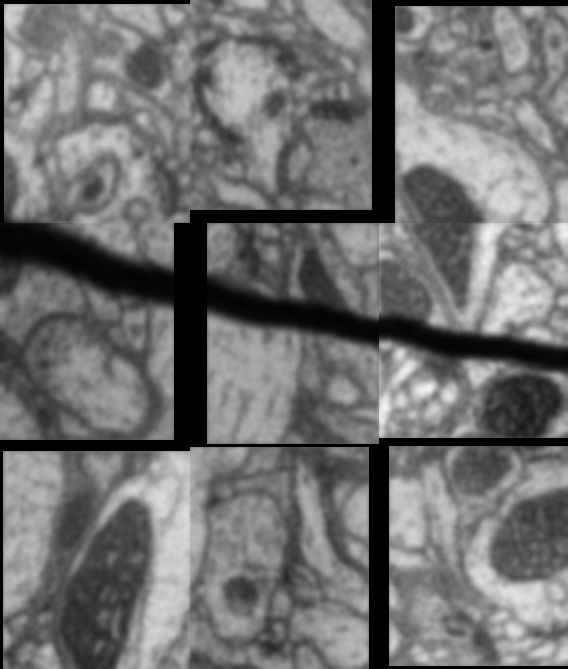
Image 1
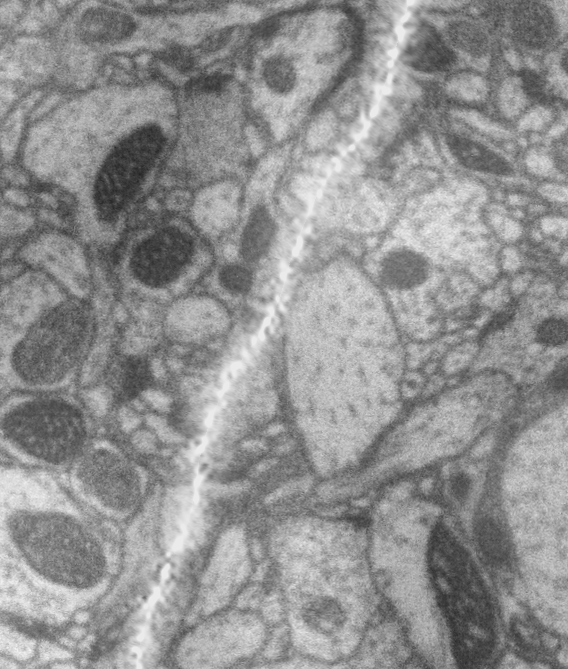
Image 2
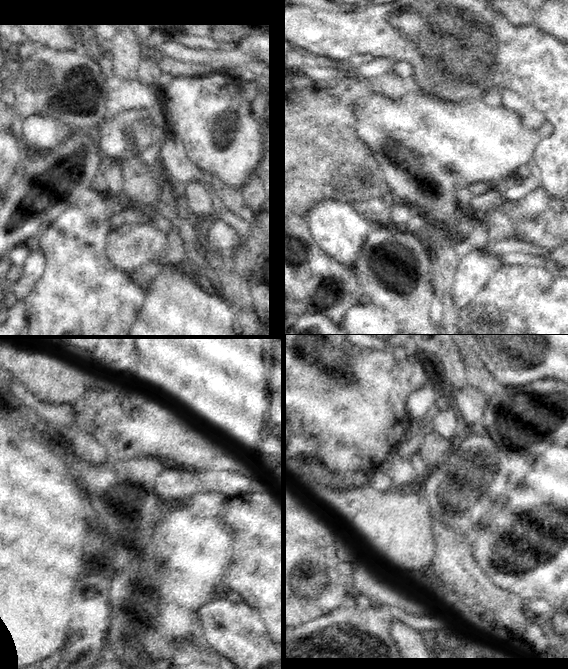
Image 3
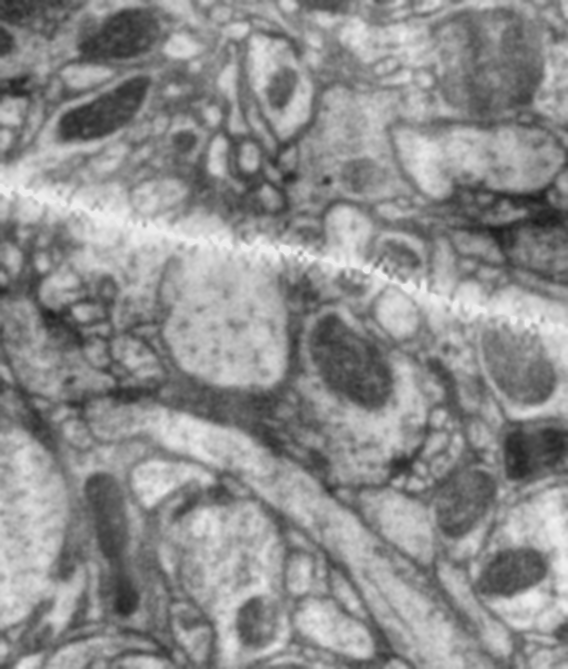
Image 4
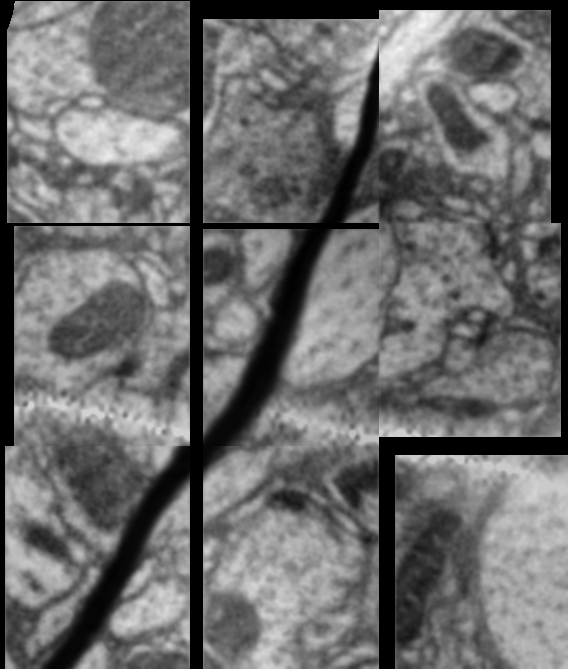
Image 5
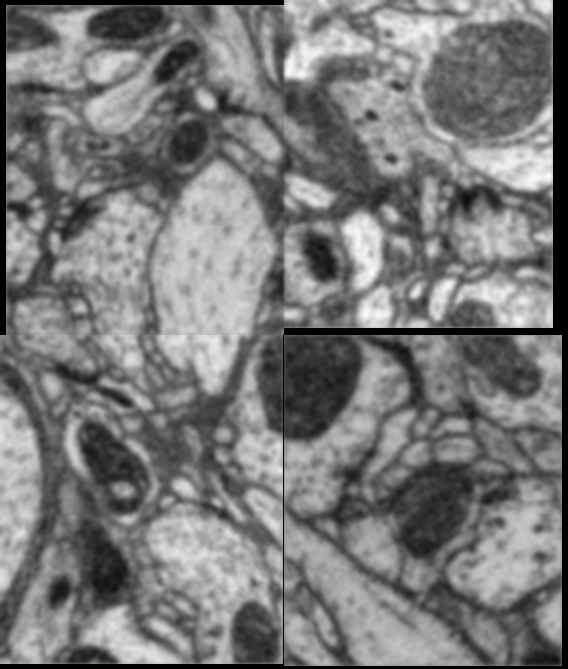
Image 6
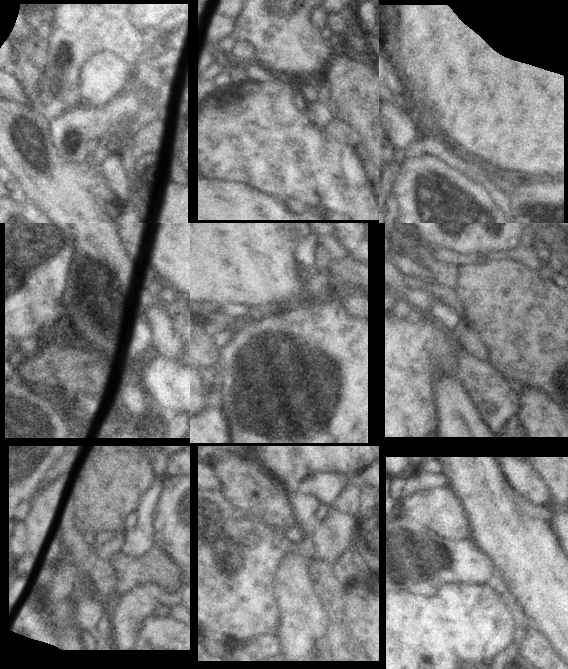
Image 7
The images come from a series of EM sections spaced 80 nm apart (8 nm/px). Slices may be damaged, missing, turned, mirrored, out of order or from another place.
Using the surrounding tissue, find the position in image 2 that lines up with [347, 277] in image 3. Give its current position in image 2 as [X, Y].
[209, 264]

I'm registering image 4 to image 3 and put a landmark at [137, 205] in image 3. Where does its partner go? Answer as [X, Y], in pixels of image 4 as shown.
[182, 154]

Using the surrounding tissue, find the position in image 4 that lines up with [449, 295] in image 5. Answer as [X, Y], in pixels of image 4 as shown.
[103, 291]

